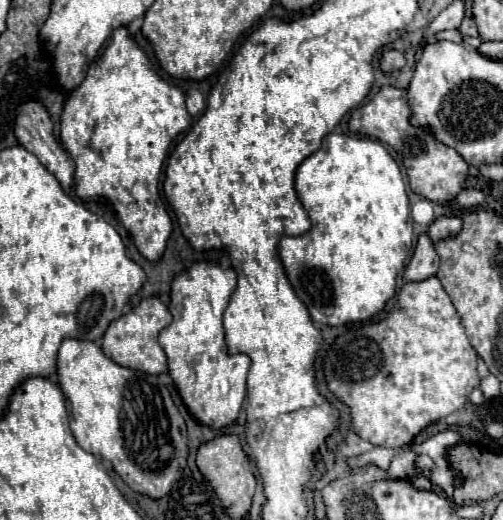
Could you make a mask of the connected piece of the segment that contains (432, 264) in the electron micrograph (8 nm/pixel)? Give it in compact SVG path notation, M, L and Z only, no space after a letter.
M420 234L414 256L410 258L410 262L404 270L404 280L406 282L422 282L422 280L434 276L438 272L438 266L440 266L440 258L434 250L434 244L430 242L430 238L426 234Z

